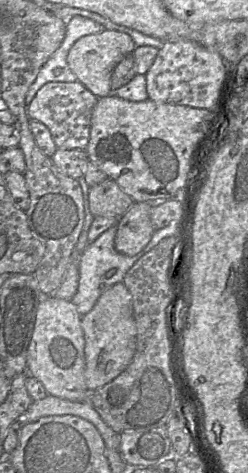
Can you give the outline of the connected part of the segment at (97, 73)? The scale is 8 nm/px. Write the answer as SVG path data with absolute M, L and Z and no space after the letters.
M105 29L101 33L86 35L77 40L67 54L67 64L76 75L77 81L98 98L105 97L111 93L111 75L114 67L135 48L136 45L129 35Z

